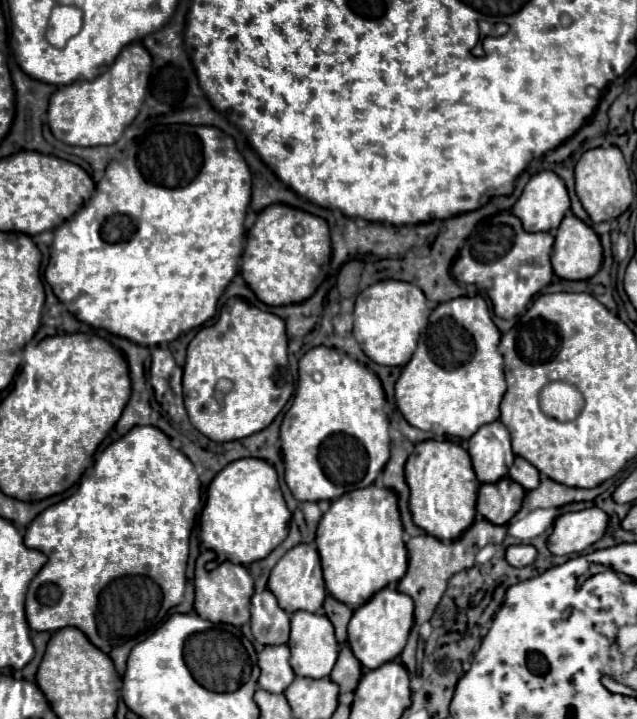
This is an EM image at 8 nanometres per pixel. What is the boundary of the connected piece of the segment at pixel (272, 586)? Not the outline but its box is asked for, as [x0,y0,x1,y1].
[267,545,325,613]

